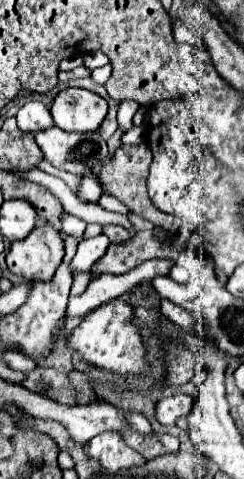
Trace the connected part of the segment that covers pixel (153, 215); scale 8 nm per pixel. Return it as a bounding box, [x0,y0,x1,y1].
[100,142,180,234]

